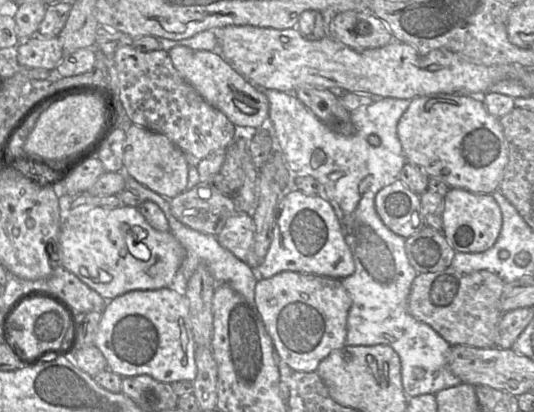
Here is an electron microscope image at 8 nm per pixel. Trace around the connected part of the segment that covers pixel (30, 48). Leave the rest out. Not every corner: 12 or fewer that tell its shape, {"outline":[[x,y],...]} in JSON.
{"outline":[[57,37],[19,41],[16,62],[55,69],[64,56]]}

